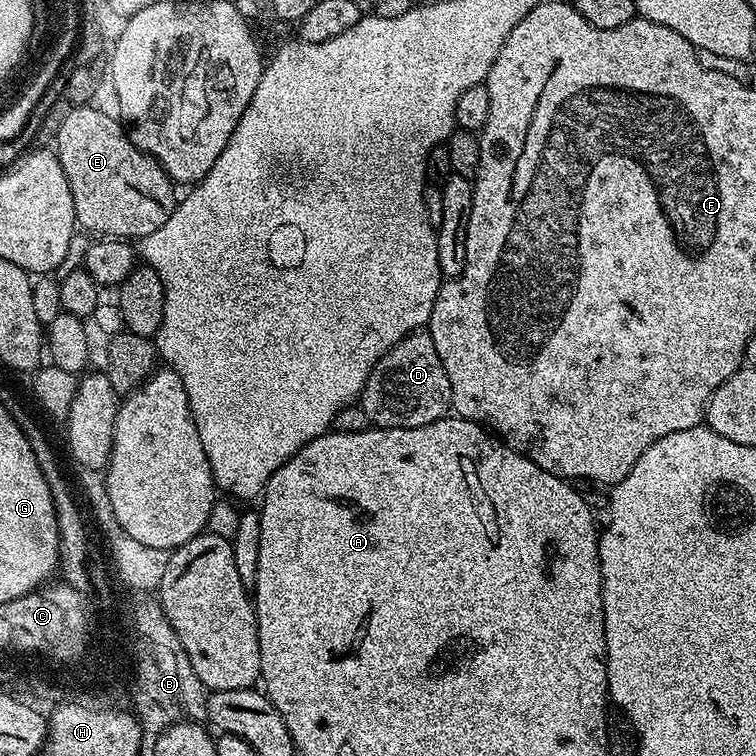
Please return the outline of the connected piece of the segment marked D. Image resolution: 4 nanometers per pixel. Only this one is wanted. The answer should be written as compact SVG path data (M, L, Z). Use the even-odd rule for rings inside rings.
M428 331L410 333L379 360L368 376L358 404L366 410L369 425L378 428L426 426L449 415L452 406L450 378L446 378L442 358L438 358Z

